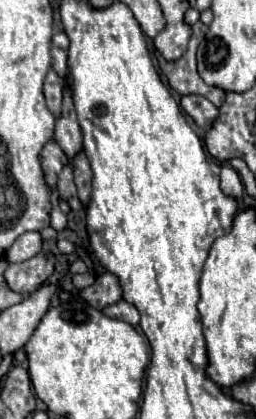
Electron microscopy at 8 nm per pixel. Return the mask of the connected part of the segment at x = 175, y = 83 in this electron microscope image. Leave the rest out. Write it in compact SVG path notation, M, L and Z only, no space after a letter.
M197 21L193 25L193 37L189 41L189 47L187 47L185 55L179 61L173 61L173 63L171 61L165 61L157 53L157 57L159 57L159 69L167 77L168 84L172 90L180 95L195 93L195 95L207 97L215 107L219 107L225 101L225 91L207 85L199 77L197 63L195 63L195 51L197 51L197 45L201 43L201 39L205 37L205 31L207 31L207 25L203 25L201 21Z

